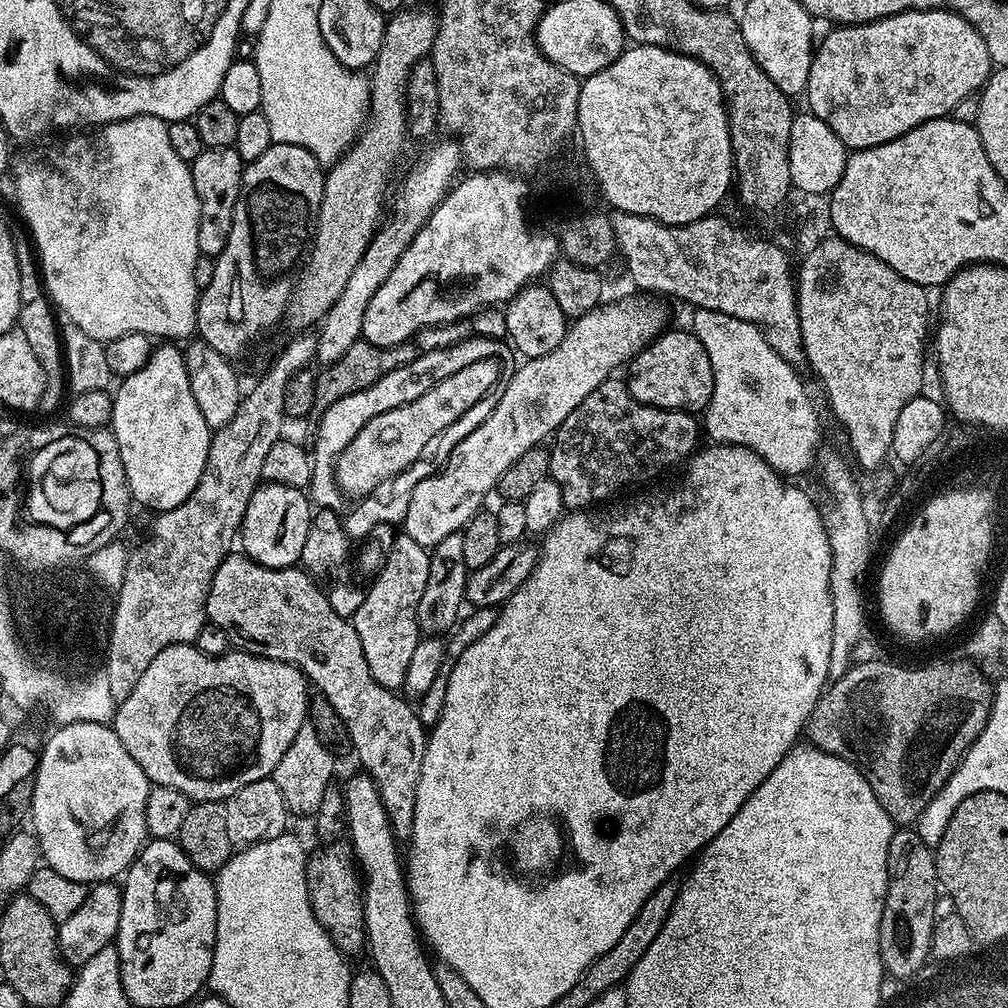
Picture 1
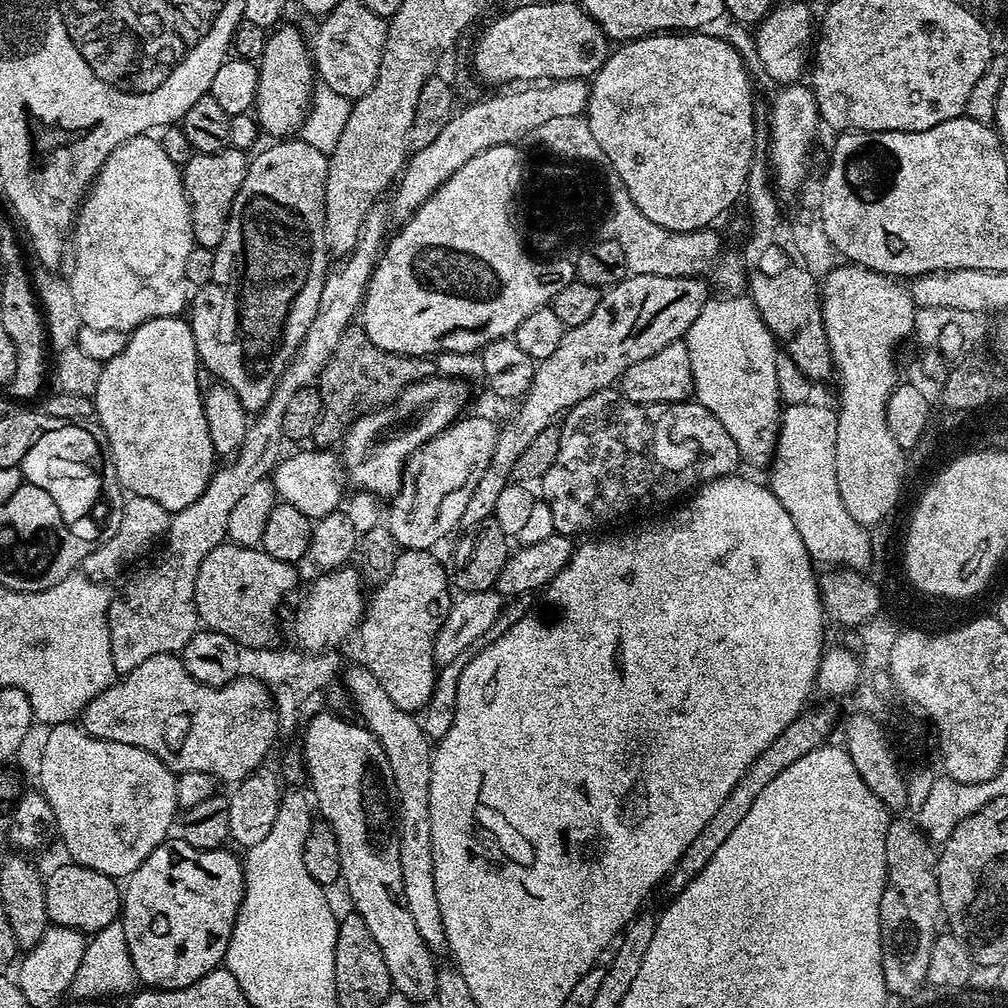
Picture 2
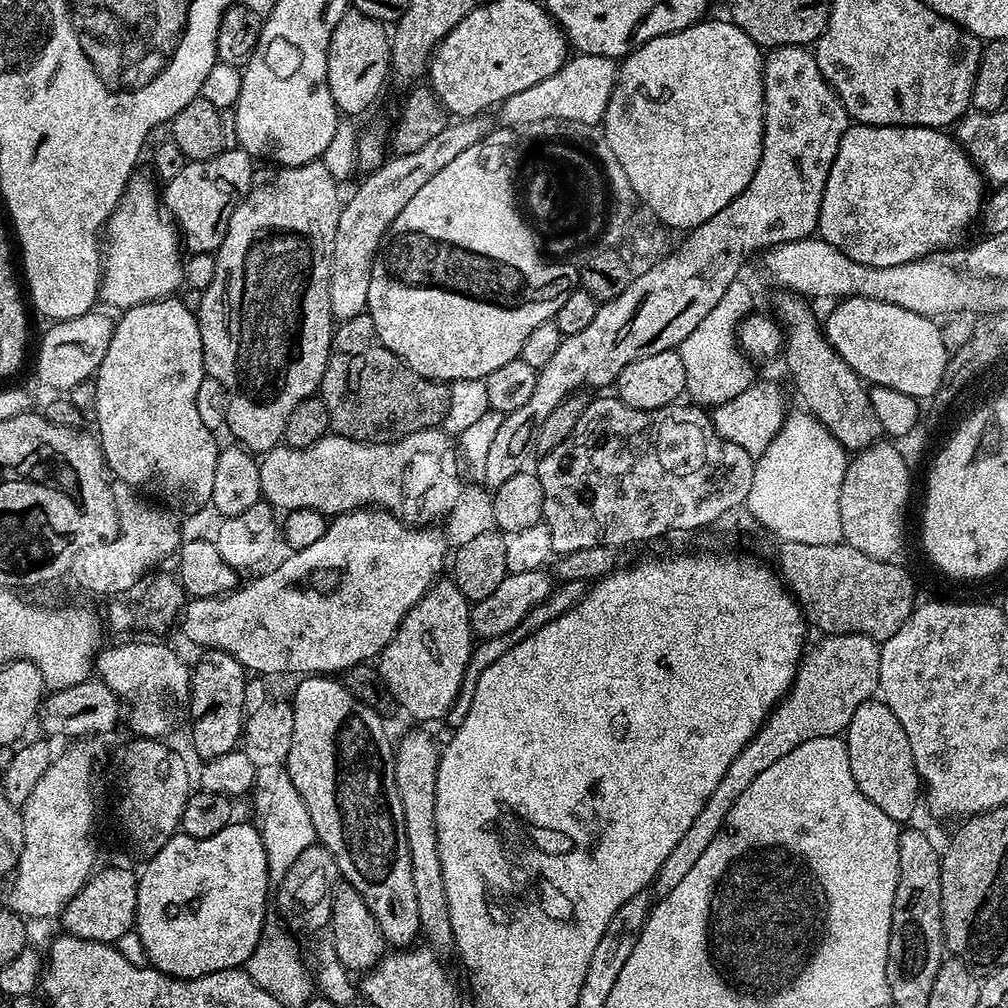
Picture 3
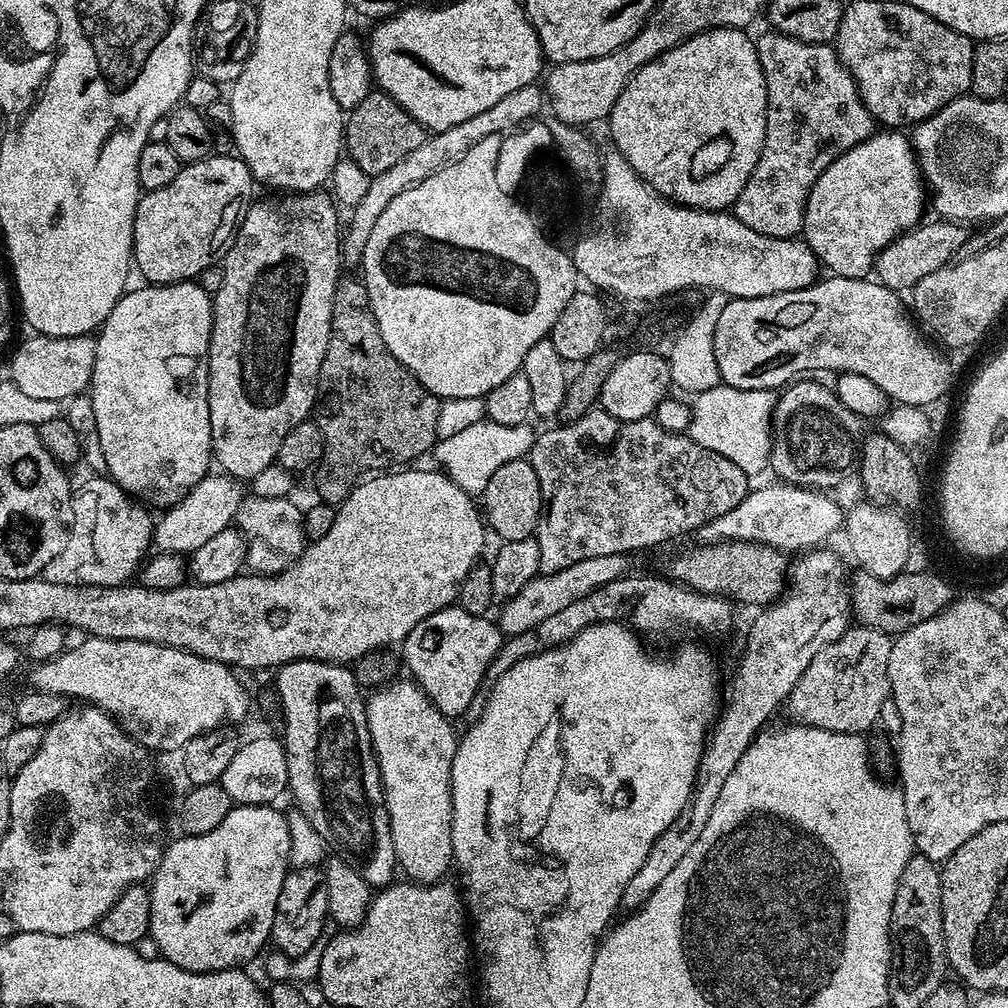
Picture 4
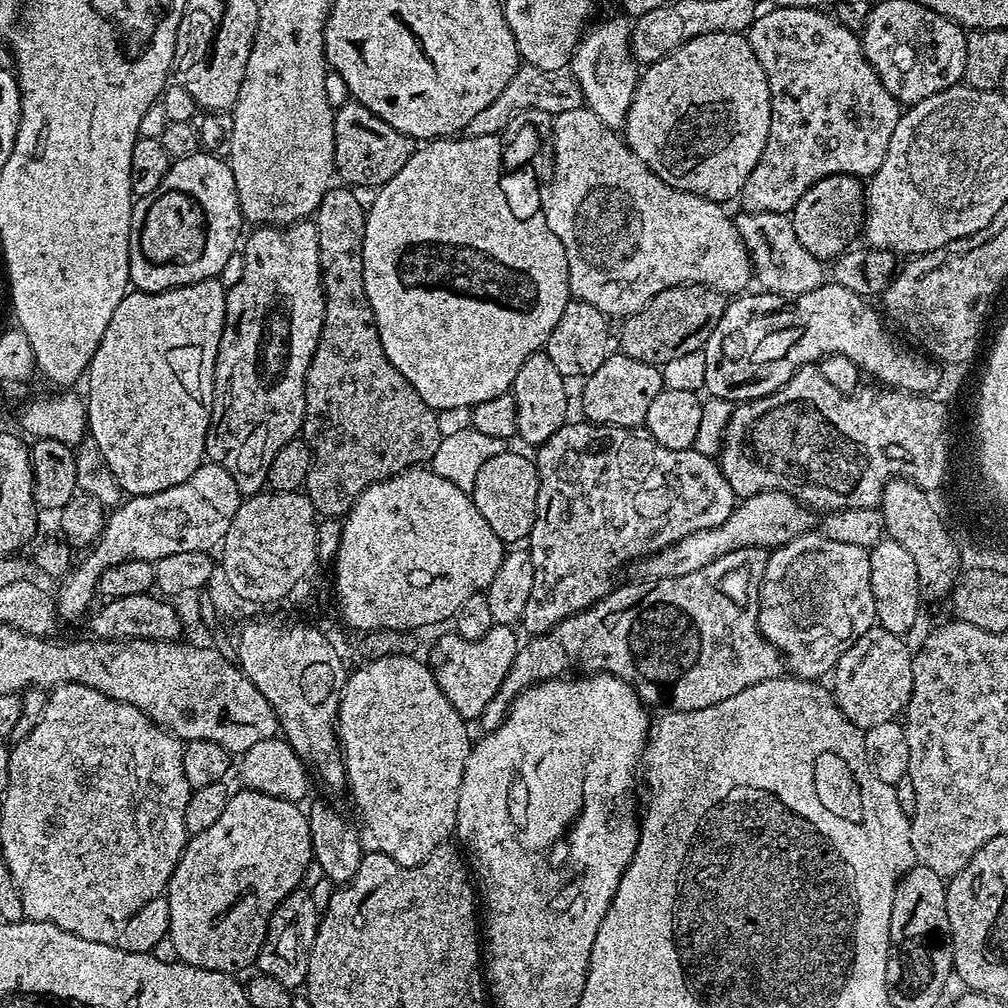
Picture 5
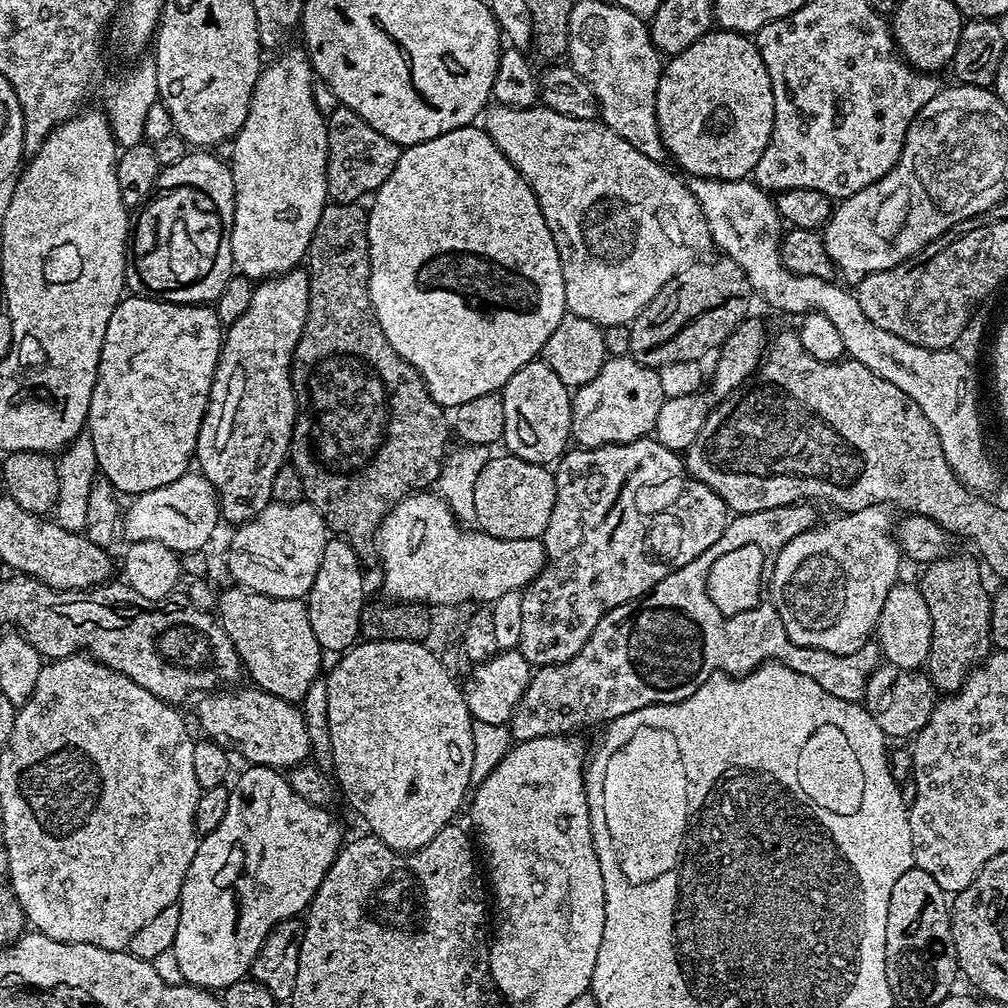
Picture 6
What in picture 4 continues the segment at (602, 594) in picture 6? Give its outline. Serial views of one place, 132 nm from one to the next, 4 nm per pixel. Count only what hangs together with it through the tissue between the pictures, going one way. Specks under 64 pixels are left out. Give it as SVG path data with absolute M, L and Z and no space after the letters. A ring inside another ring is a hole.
M593 410L587 412L582 418L570 420L559 425L561 428L552 428L549 432L540 432L532 444L530 459L534 466L534 474L540 479L540 493L542 494L541 518L534 533L538 542L538 558L540 570L543 575L552 576L558 570L566 570L566 566L574 566L574 562L582 562L586 558L602 558L602 554L633 554L639 548L656 548L667 540L676 540L687 532L699 533L703 524L708 524L714 518L726 514L726 510L734 510L738 502L747 496L750 491L750 478L746 473L724 458L720 454L707 452L698 443L691 440L687 434L666 430L654 418L647 420L619 420L609 412Z

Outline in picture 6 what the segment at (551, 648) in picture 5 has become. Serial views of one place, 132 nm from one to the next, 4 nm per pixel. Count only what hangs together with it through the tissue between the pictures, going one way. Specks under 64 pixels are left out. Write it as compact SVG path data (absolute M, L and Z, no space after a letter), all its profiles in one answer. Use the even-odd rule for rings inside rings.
M811 503L787 504L774 510L745 512L729 519L722 538L710 546L694 562L668 571L666 578L638 600L610 610L594 626L594 634L570 658L561 664L546 664L533 671L530 682L518 702L510 721L510 736L513 741L533 740L546 736L566 736L579 733L579 728L591 724L607 725L622 714L642 710L655 704L682 702L702 686L711 676L723 669L728 674L740 674L749 666L759 666L769 662L782 662L798 674L806 674L834 698L853 702L864 699L864 691L872 672L881 663L882 653L875 643L863 644L854 654L830 654L826 650L798 646L790 642L782 618L772 605L772 595L768 592L770 578L774 574L774 562L790 538L806 530L817 527L816 512Z

